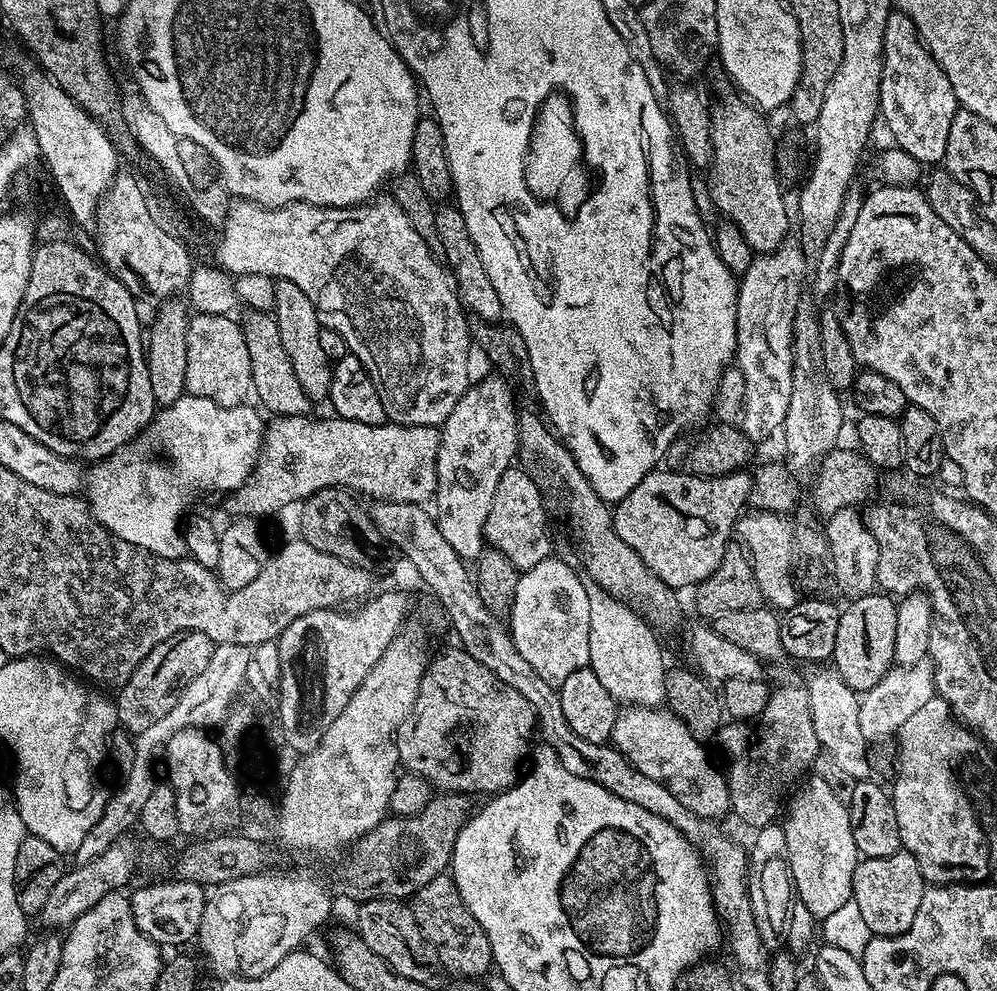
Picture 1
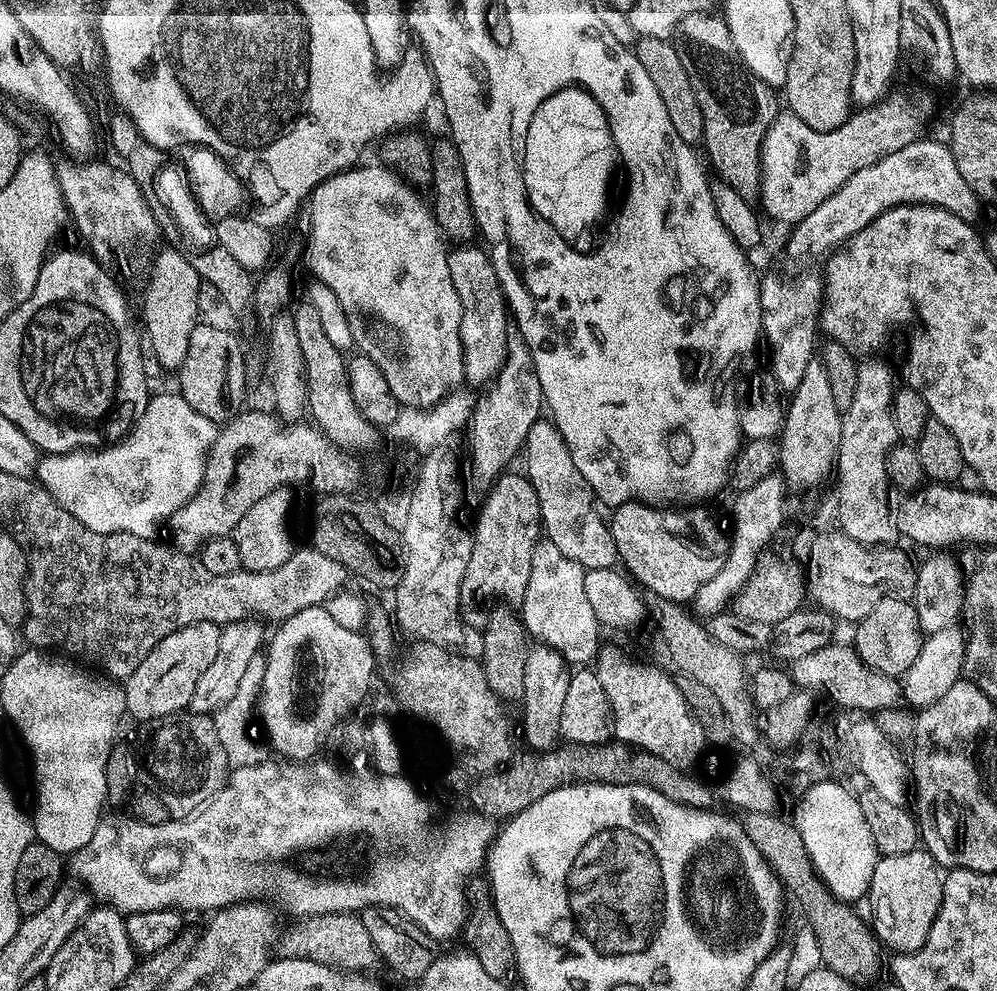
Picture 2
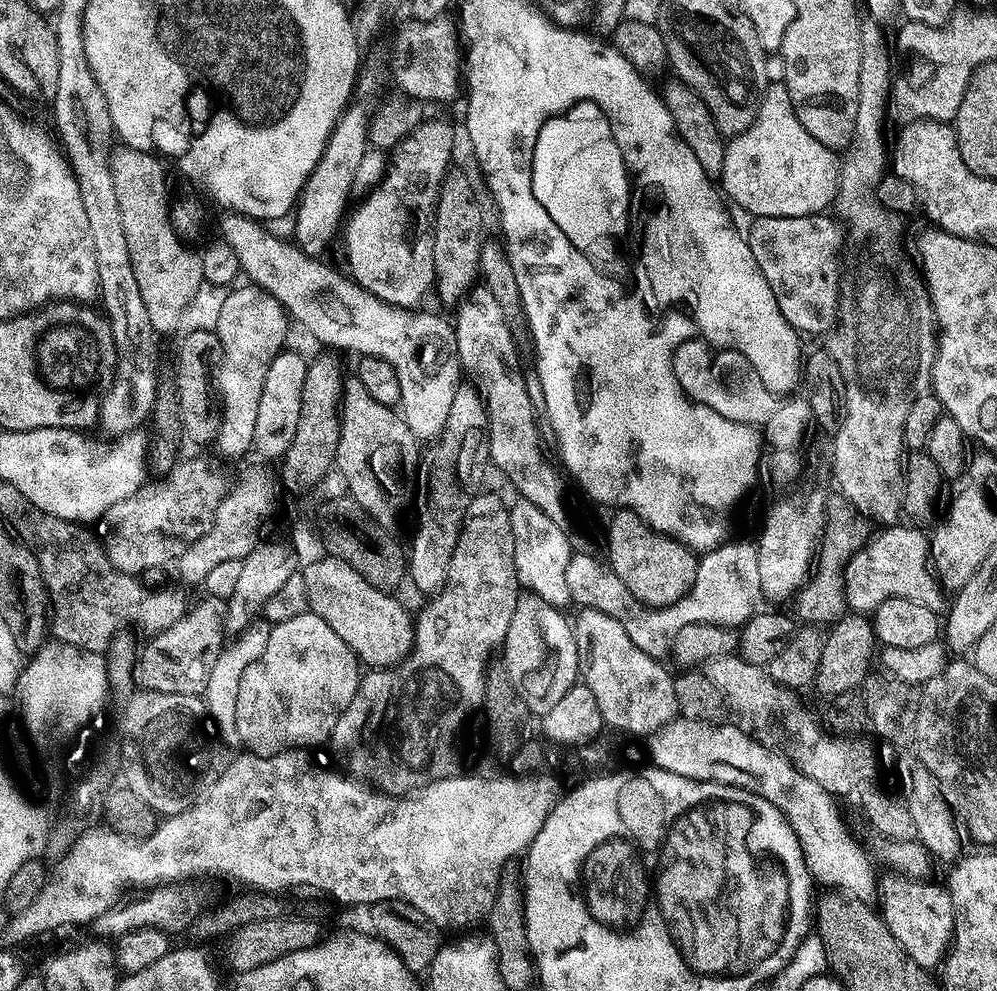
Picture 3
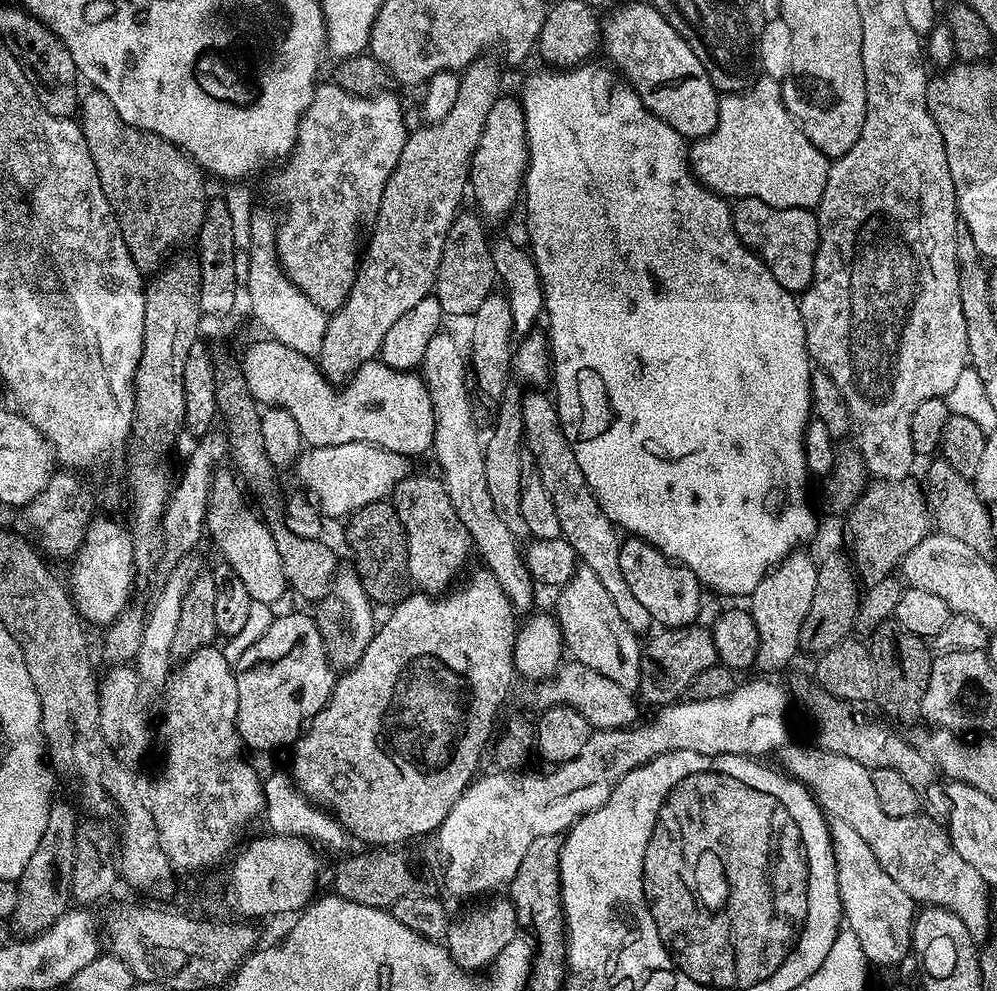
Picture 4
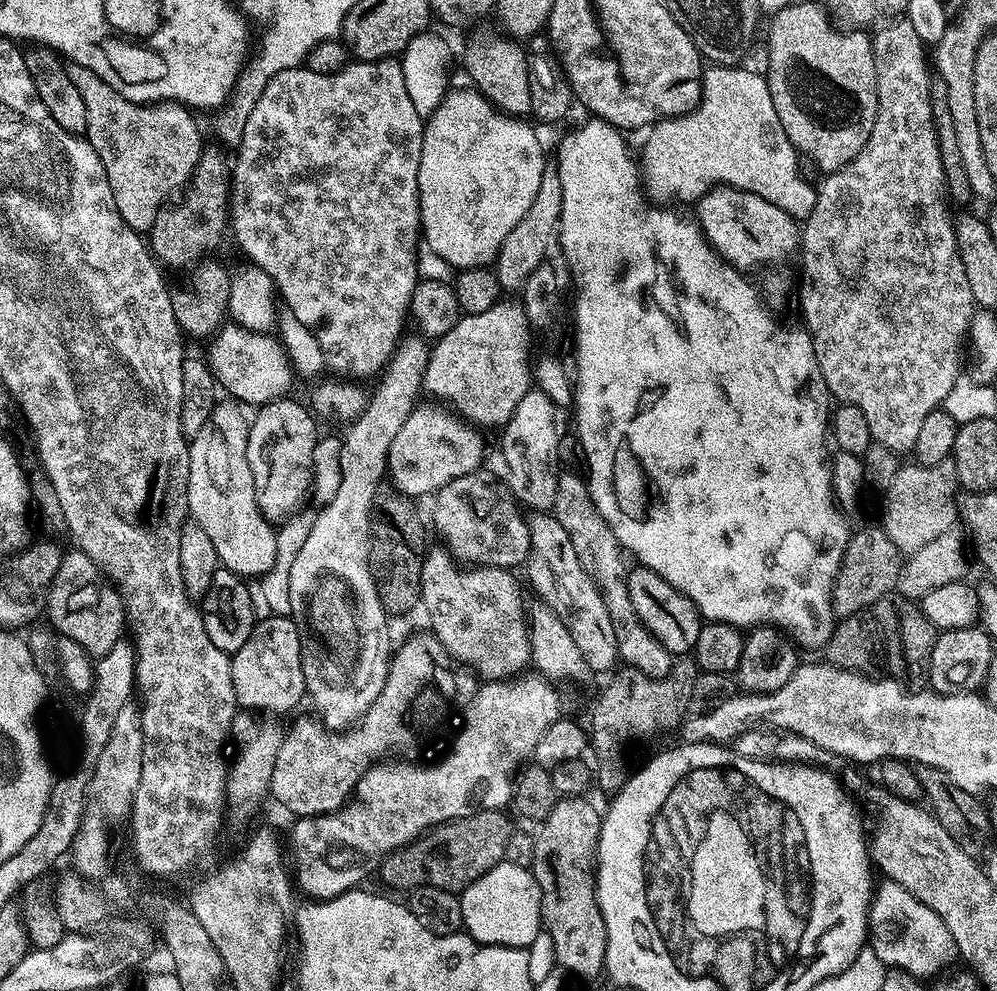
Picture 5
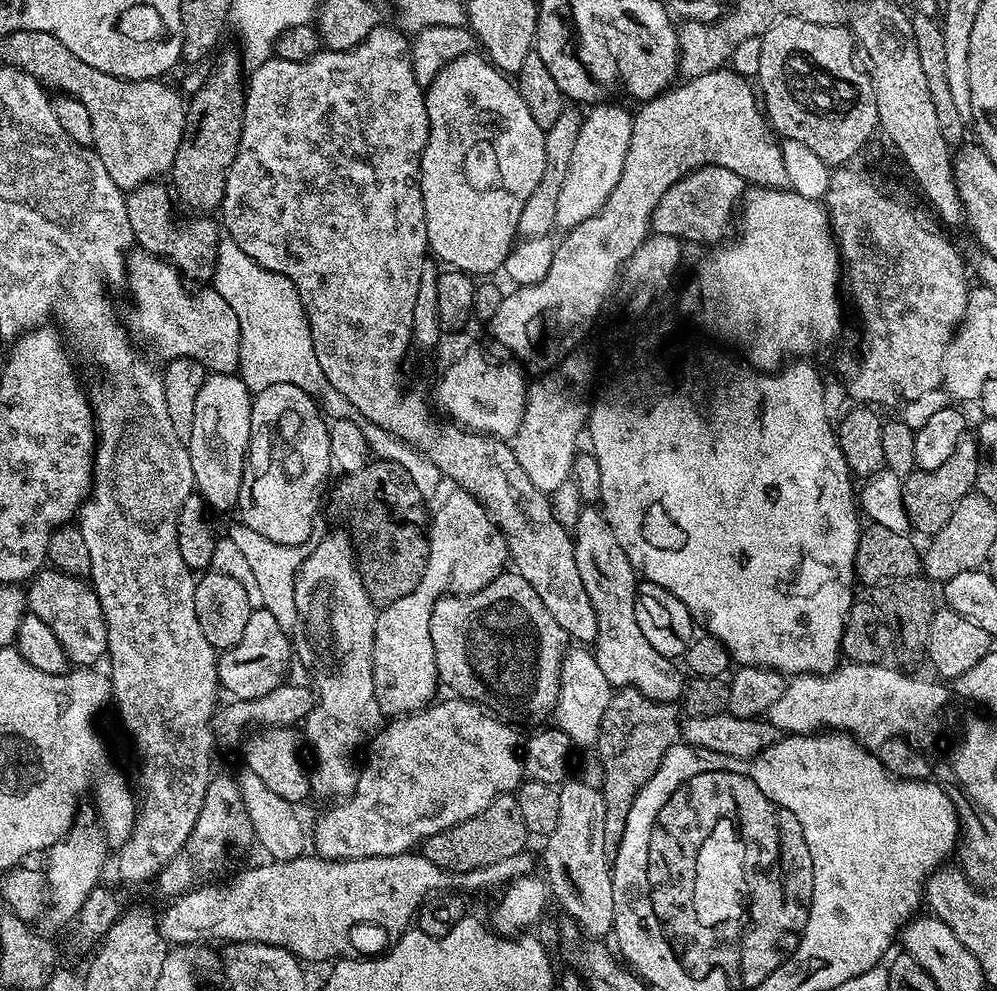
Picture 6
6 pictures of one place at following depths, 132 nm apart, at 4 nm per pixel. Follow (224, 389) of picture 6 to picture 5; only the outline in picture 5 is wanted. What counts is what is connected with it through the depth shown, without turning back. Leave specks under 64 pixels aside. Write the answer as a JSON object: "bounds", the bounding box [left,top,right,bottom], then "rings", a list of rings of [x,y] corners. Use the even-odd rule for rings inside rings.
{"bounds":[188,403,277,578],"rings":[[[217,403],[208,427],[189,441],[188,513],[209,537],[223,567],[241,578],[262,578],[277,560],[277,531],[257,504],[254,474],[246,454],[249,419],[237,403],[227,403]]]}

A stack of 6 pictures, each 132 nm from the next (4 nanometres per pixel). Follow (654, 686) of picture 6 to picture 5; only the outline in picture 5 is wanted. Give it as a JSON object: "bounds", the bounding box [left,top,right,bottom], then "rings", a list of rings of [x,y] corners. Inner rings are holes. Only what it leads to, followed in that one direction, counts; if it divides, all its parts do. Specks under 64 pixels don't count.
{"bounds":[551,470,673,676],"rings":[[[565,470],[559,473],[557,494],[551,511],[556,520],[562,522],[562,530],[570,534],[570,542],[574,542],[574,554],[578,554],[578,562],[582,562],[582,566],[590,574],[590,578],[596,583],[596,589],[606,602],[606,610],[610,610],[610,622],[614,622],[620,660],[651,676],[665,676],[673,666],[673,653],[665,650],[662,642],[658,642],[658,638],[654,638],[654,634],[650,634],[650,630],[646,630],[646,626],[638,618],[638,610],[634,610],[634,602],[630,602],[629,569],[624,568],[625,553],[614,530],[610,530],[602,514],[598,514],[592,495],[588,492],[587,479],[581,473],[580,476],[576,472]]]}

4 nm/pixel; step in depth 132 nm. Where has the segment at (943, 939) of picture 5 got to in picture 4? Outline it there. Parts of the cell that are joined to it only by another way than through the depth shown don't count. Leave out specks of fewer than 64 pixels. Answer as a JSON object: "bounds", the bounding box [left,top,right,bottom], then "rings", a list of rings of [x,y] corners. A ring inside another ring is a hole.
{"bounds":[823,806,916,965],"rings":[[[823,806],[828,817],[830,843],[836,859],[842,914],[847,924],[858,935],[863,954],[871,965],[896,964],[908,954],[914,940],[916,903],[902,886],[886,873],[858,830],[840,816],[838,810]]]}

